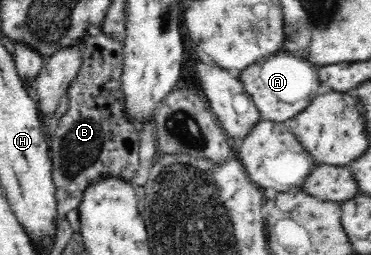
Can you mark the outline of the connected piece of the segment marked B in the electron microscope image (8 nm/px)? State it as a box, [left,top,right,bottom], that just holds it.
[50,30,141,220]

